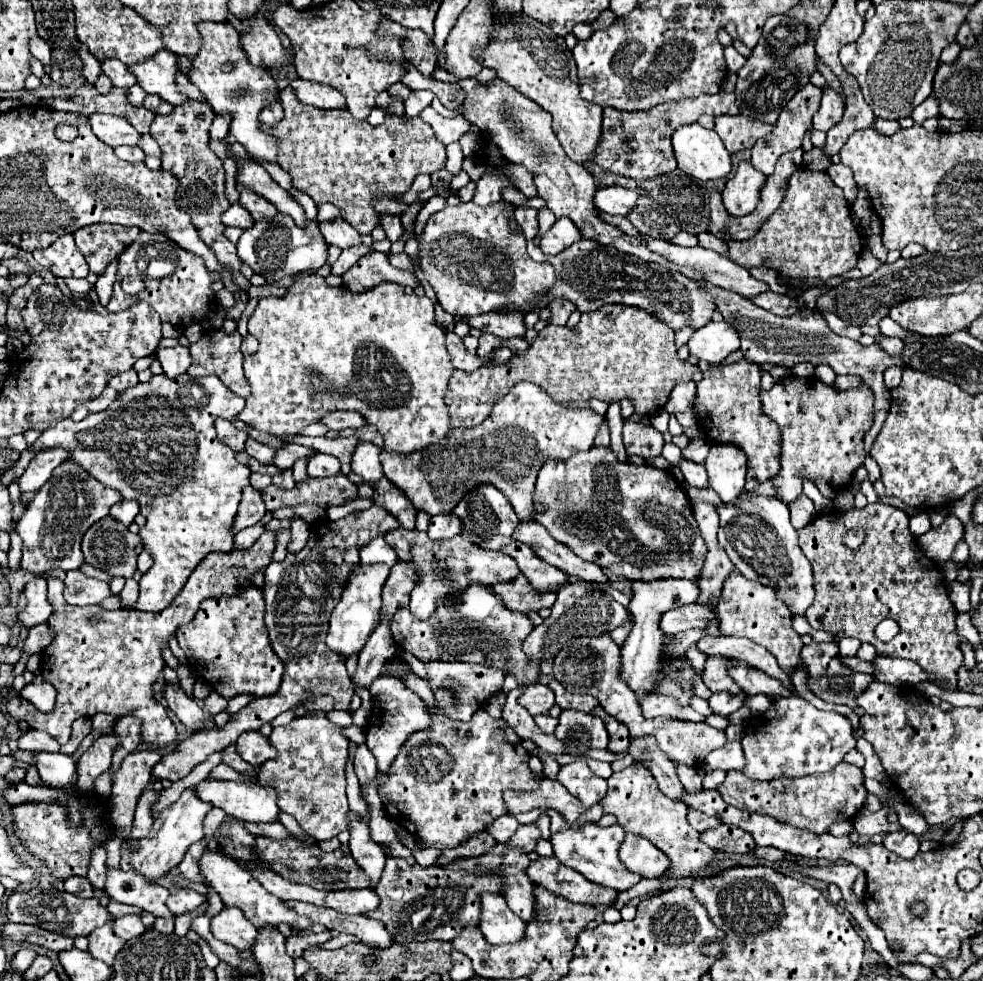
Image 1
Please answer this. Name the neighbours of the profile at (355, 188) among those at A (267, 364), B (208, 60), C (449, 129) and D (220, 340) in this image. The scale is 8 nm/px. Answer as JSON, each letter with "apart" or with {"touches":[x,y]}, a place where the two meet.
{"A":"apart","B":{"touches":[274,138]},"C":{"touches":[432,130]},"D":"apart"}

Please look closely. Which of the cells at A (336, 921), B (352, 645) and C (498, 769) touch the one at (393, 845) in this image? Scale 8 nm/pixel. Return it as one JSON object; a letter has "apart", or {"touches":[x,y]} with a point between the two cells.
{"A":"apart","B":"apart","C":{"touches":[383,804]}}

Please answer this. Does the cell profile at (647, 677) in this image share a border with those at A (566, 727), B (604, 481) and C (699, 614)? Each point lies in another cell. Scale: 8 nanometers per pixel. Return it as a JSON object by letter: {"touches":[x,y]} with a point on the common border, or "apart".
{"A":"apart","B":{"touches":[664,578]},"C":{"touches":[669,610]}}

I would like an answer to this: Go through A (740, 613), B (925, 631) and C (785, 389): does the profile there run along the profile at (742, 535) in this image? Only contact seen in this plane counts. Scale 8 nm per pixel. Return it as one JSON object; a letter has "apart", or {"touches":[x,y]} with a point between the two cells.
{"A":{"touches":[767,585]},"B":{"touches":[811,570]},"C":{"touches":[782,499]}}

